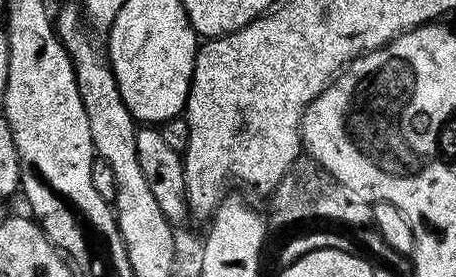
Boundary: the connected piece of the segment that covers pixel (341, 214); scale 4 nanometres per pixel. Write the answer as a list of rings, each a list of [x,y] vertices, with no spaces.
[[[310,157],[295,160],[295,164],[287,171],[287,176],[275,186],[270,199],[269,219],[279,227],[285,226],[286,223],[299,223],[302,219],[336,219],[339,223],[372,222],[372,204],[357,197],[353,189],[341,185],[341,181],[333,177],[333,173],[326,171],[320,163]]]

